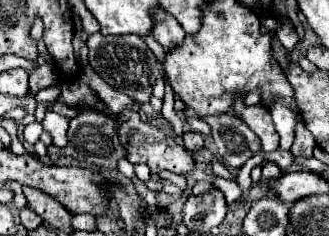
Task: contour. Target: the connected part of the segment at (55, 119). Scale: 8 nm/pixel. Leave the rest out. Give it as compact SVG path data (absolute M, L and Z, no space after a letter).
M49 111L43 119L43 129L53 137L53 145L57 147L63 147L67 141L67 125L69 125L69 117L65 115L59 115L59 113L53 113Z

